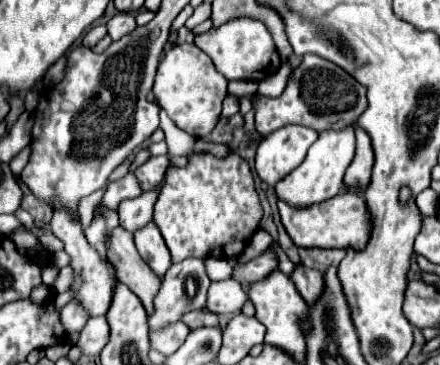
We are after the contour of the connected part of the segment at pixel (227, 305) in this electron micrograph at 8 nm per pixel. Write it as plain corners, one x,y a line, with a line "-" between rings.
237,280
211,282
205,308
213,314
235,314
241,310
247,294

